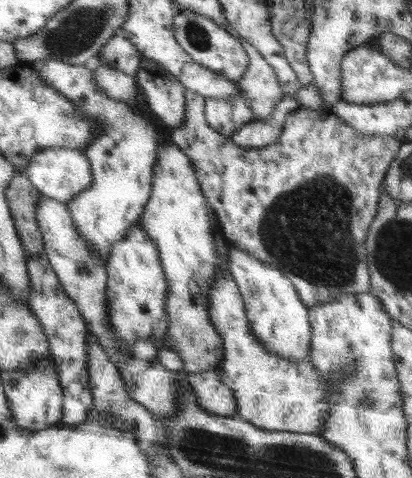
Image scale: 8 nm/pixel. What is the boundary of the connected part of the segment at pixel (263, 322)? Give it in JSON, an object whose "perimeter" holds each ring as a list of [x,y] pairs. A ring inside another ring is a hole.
{"perimeter":[[[228,246],[228,251],[230,274],[244,301],[252,333],[264,343],[266,349],[270,349],[278,357],[292,362],[304,361],[306,353],[311,349],[312,331],[308,307],[300,300],[299,291],[275,266],[254,257],[244,249]]]}

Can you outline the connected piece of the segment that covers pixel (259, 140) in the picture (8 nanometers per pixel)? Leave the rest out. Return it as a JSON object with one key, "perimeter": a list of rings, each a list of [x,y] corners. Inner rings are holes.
{"perimeter":[[[284,95],[282,100],[276,104],[274,114],[266,122],[254,120],[232,134],[231,139],[239,147],[249,149],[272,145],[278,141],[278,135],[280,135],[280,131],[283,131],[284,121],[288,114],[300,106],[298,98]]]}

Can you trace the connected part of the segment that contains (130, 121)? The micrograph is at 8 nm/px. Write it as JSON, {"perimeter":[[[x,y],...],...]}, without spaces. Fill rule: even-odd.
{"perimeter":[[[55,59],[18,64],[27,72],[38,73],[38,77],[42,77],[42,81],[50,83],[54,89],[64,93],[68,99],[72,99],[84,113],[94,115],[98,119],[98,125],[102,127],[100,134],[94,138],[94,142],[85,146],[83,151],[88,157],[88,161],[90,161],[90,167],[92,167],[93,182],[66,206],[70,209],[72,221],[74,221],[78,234],[82,235],[86,239],[86,243],[92,247],[90,251],[98,253],[98,257],[106,263],[108,257],[112,255],[112,244],[124,238],[124,235],[128,233],[128,229],[139,223],[144,207],[150,199],[152,174],[154,173],[156,158],[160,154],[160,146],[170,138],[170,135],[167,130],[160,130],[160,128],[156,128],[156,124],[146,121],[140,114],[136,113],[134,108],[108,98],[108,95],[96,85],[91,64],[84,66],[68,65]]]}

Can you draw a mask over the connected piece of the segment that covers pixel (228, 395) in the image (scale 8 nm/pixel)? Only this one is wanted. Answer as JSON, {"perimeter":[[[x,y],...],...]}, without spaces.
{"perimeter":[[[210,367],[207,371],[187,373],[188,382],[197,396],[197,404],[212,414],[235,417],[237,403],[234,391],[220,381],[220,369]]]}

